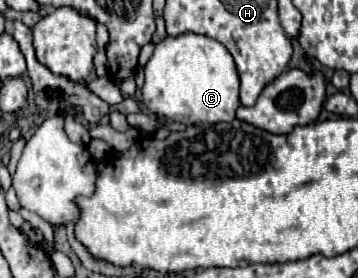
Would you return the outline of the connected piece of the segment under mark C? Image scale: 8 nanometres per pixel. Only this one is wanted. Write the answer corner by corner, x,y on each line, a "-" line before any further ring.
196,33
166,37
160,43
156,43
156,49
144,67
144,73
146,73
146,81
142,87
142,101
158,117
166,117
166,119
188,123
188,125
206,123
206,121
210,121
210,123
234,121
234,113
240,105
240,101
238,101
240,81
238,81
238,73
236,73
232,55
216,39
210,39
206,35
196,35

